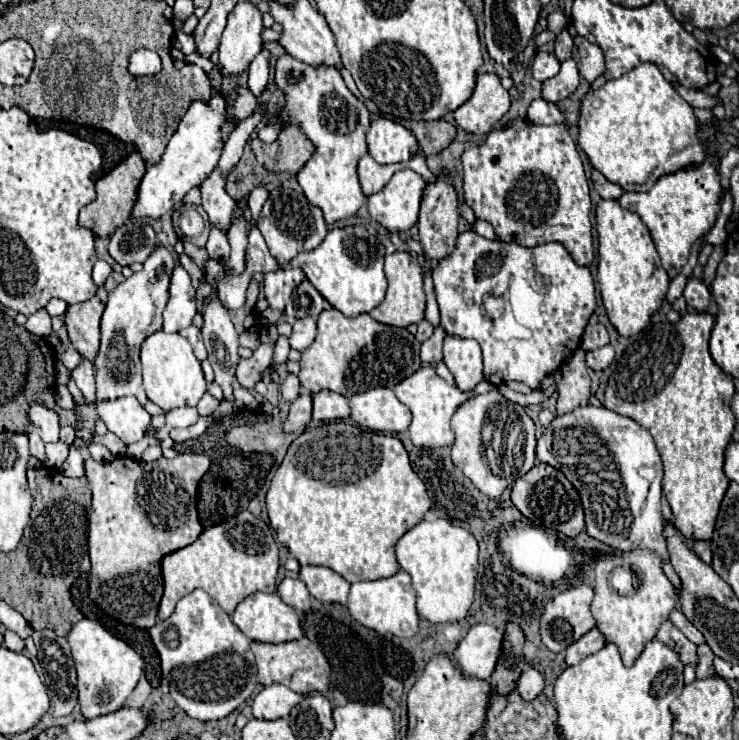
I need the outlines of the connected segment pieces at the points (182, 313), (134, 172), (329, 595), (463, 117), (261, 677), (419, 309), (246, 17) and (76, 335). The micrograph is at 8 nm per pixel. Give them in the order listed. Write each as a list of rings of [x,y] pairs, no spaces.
[[[176,267],[168,287],[168,303],[164,309],[164,333],[178,333],[192,325],[192,317],[196,315],[194,303],[194,287],[190,283],[190,275],[184,267]]]
[[[138,151],[130,153],[108,175],[104,175],[102,179],[96,181],[96,193],[98,195],[96,195],[96,199],[92,203],[88,203],[86,207],[80,209],[80,225],[92,227],[92,231],[98,237],[108,237],[108,235],[112,235],[112,231],[122,227],[132,215],[132,207],[136,203],[138,185],[140,185],[140,179],[144,177],[144,173],[146,173],[146,163],[140,157],[140,153]]]
[[[300,565],[300,579],[306,583],[312,597],[322,603],[342,603],[346,605],[350,583],[332,571],[330,567],[322,565]]]
[[[482,73],[476,77],[476,87],[470,99],[454,111],[456,125],[468,133],[486,135],[494,123],[510,109],[510,95],[500,85],[496,73]]]
[[[302,637],[298,641],[288,643],[262,643],[262,641],[250,641],[252,653],[256,655],[256,669],[258,669],[258,681],[262,685],[280,683],[290,687],[296,693],[308,695],[312,691],[326,691],[330,683],[330,665],[322,653],[322,649],[308,641],[308,637]]]
[[[396,251],[392,255],[386,255],[386,263],[384,263],[384,271],[386,271],[386,279],[388,279],[388,291],[384,301],[374,307],[370,311],[370,315],[380,321],[380,323],[388,323],[394,327],[408,327],[410,323],[420,323],[424,319],[424,289],[422,289],[422,267],[418,263],[416,257],[412,257],[410,253],[402,253]]]
[[[238,3],[228,13],[228,23],[222,33],[220,75],[234,77],[248,69],[252,59],[262,51],[262,13],[254,3]]]
[[[94,297],[90,301],[70,305],[66,309],[64,321],[68,327],[68,335],[72,345],[82,357],[94,359],[100,345],[100,317],[104,311],[104,299]]]

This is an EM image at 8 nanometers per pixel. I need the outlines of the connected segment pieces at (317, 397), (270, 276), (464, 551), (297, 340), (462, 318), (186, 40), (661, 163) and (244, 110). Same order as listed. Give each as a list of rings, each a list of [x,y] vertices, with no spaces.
[[[322,389],[312,395],[312,403],[314,403],[314,413],[312,413],[314,421],[336,421],[336,419],[344,421],[350,417],[348,399],[340,393]]]
[[[288,269],[288,271],[270,271],[264,273],[262,281],[262,291],[268,299],[268,305],[276,311],[282,311],[292,297],[294,287],[304,279],[304,273],[300,269]]]
[[[422,519],[410,527],[396,543],[396,557],[404,571],[410,573],[416,589],[418,613],[432,621],[460,621],[474,601],[478,575],[478,541],[472,533],[446,519]]]
[[[312,317],[296,319],[296,323],[292,325],[290,347],[298,349],[298,351],[304,351],[312,345],[314,337],[316,337],[316,319],[312,319]]]
[[[464,231],[458,235],[454,253],[436,265],[432,279],[442,327],[450,335],[472,337],[480,343],[484,379],[494,385],[522,381],[532,389],[540,387],[540,381],[556,371],[578,349],[584,327],[596,309],[596,289],[590,269],[580,267],[564,245],[554,241],[536,247],[522,247],[498,239],[490,241],[476,231]]]
[[[184,31],[174,33],[174,49],[180,49],[184,55],[190,55],[196,51],[196,43],[192,35],[186,35]]]
[[[642,63],[618,79],[606,81],[600,89],[588,91],[580,103],[578,117],[578,145],[608,181],[620,185],[624,191],[648,191],[660,175],[684,169],[704,159],[704,147],[696,139],[698,121],[692,107],[674,91],[654,63]]]
[[[236,87],[236,105],[234,105],[234,115],[238,121],[250,117],[256,109],[256,99],[254,95],[248,95],[248,87]]]

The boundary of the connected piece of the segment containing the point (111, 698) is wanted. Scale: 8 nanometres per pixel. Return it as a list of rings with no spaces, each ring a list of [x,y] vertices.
[[[82,619],[72,627],[68,633],[68,643],[72,647],[74,665],[78,671],[78,703],[82,715],[86,719],[94,719],[118,711],[142,675],[142,657],[126,641],[114,637],[98,621],[90,619]]]

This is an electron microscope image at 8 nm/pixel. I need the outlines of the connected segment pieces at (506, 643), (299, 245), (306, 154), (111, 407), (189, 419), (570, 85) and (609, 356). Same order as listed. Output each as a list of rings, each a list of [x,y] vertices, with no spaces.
[[[504,623],[504,641],[502,641],[502,653],[498,657],[496,669],[490,677],[492,687],[500,691],[500,695],[508,695],[508,691],[516,689],[516,681],[524,669],[524,633],[516,623]]]
[[[288,179],[284,183],[280,183],[278,189],[270,191],[270,197],[264,203],[264,209],[260,213],[260,221],[258,221],[258,229],[262,231],[266,245],[270,249],[270,255],[280,263],[286,265],[290,263],[300,251],[310,251],[312,247],[318,247],[324,239],[324,235],[328,233],[328,225],[324,223],[322,217],[322,209],[312,205],[306,195],[302,193],[302,189],[298,187],[296,179]]]
[[[286,127],[270,145],[256,139],[252,141],[252,149],[258,163],[270,173],[298,173],[314,151],[298,127]]]
[[[120,397],[116,401],[98,401],[96,411],[106,423],[108,431],[118,435],[124,443],[136,443],[144,437],[150,423],[148,411],[136,397]]]
[[[180,407],[180,409],[174,409],[174,411],[168,411],[166,413],[166,425],[160,429],[160,441],[164,437],[168,437],[170,429],[176,429],[176,427],[190,427],[198,421],[198,409],[196,407]]]
[[[566,59],[566,61],[562,61],[558,75],[554,75],[542,83],[542,99],[558,103],[558,101],[566,99],[570,93],[574,93],[576,87],[578,87],[576,63],[574,63],[574,59]]]
[[[604,345],[604,347],[594,349],[594,351],[590,351],[590,353],[586,355],[586,363],[588,363],[588,367],[594,369],[594,371],[606,369],[612,361],[614,361],[614,349],[612,349],[612,345]]]

